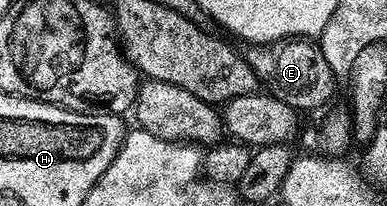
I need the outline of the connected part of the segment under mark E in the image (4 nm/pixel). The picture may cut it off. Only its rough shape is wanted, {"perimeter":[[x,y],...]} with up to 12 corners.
{"perimeter":[[292,38],[244,57],[265,89],[295,112],[334,92],[313,41]]}

